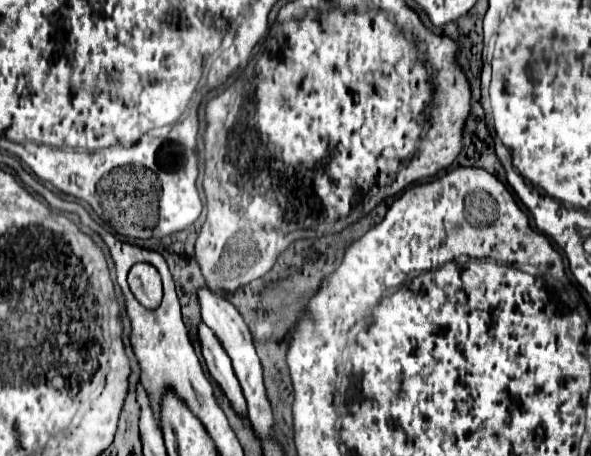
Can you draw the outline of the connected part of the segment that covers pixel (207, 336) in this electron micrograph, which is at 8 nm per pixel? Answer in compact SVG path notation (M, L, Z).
M200 323L200 327L198 327L198 335L200 335L200 343L202 343L202 355L206 359L206 367L208 367L210 375L222 387L224 395L228 397L228 401L230 401L232 409L238 413L238 417L246 419L248 417L246 401L244 401L240 383L232 371L232 363L230 363L226 351L222 349L216 335L204 323Z

